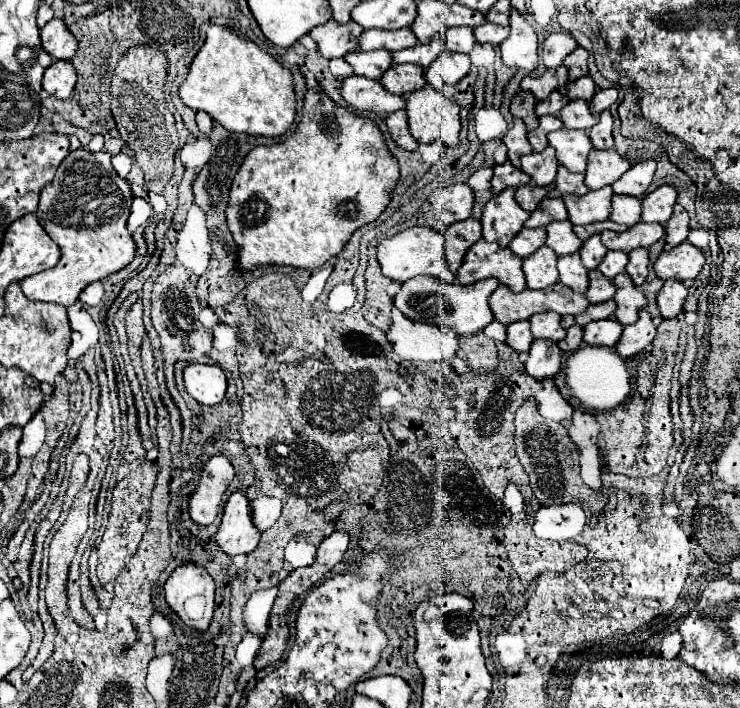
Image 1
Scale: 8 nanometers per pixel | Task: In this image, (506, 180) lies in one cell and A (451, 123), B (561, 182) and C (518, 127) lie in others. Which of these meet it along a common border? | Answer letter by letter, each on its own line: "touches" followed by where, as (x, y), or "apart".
A: apart
B: apart
C: touches (513, 164)

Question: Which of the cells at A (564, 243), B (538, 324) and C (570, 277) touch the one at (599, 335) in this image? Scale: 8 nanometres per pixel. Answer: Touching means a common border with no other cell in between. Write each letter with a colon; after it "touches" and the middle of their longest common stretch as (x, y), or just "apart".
A: apart
B: apart
C: apart

